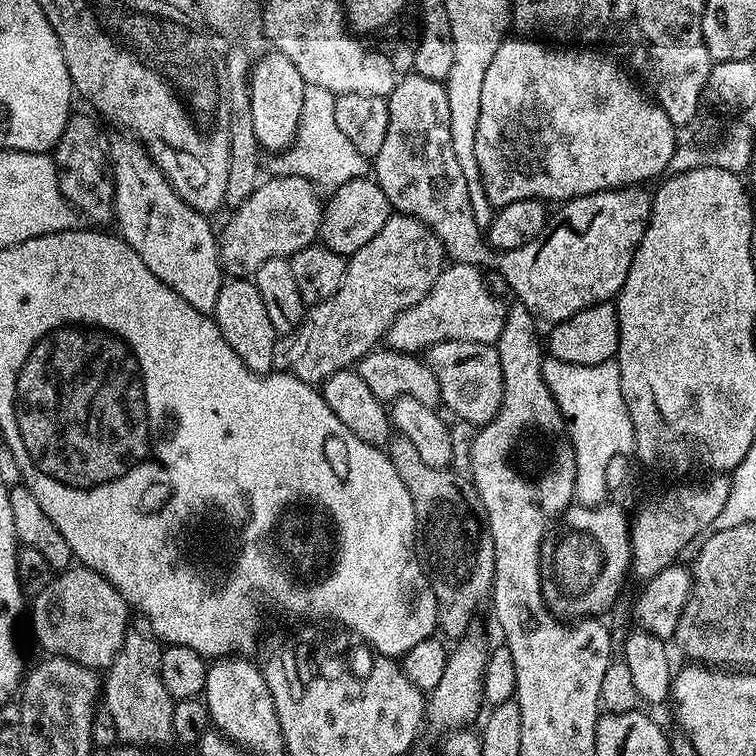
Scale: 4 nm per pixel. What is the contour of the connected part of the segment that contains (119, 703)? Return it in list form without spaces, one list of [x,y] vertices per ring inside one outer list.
[[[129,631],[102,680],[102,704],[114,718],[116,739],[124,746],[173,743],[174,701],[160,677],[161,641],[147,631]]]

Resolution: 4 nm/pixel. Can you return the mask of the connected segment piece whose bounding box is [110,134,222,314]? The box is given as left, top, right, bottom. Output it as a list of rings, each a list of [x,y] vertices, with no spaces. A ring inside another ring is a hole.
[[[120,134],[113,144],[110,144],[110,171],[114,186],[114,224],[118,229],[120,239],[125,240],[130,247],[150,266],[150,274],[154,274],[174,294],[186,298],[190,306],[199,312],[215,313],[218,302],[218,290],[222,283],[222,263],[217,233],[212,233],[212,224],[205,213],[194,210],[170,186],[162,170],[148,156],[143,145],[131,135]]]

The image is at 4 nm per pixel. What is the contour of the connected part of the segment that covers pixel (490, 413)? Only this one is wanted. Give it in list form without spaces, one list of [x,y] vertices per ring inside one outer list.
[[[465,340],[438,342],[426,349],[426,363],[438,382],[440,404],[448,407],[457,421],[483,426],[496,417],[502,406],[504,371],[495,346]]]

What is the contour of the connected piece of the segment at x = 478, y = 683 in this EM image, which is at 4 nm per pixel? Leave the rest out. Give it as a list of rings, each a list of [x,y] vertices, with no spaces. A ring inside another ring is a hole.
[[[469,634],[461,636],[455,641],[454,647],[448,652],[446,670],[442,670],[442,678],[438,686],[434,686],[426,696],[426,720],[430,725],[443,730],[460,730],[468,724],[476,715],[481,715],[480,708],[484,704],[484,671],[490,651],[490,644],[487,644],[480,636]]]

